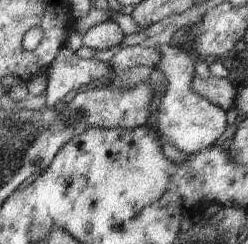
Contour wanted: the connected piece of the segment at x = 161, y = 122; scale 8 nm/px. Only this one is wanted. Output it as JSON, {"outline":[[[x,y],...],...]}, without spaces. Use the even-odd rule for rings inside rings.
{"outline":[[[163,44],[157,45],[155,49],[161,55],[159,63],[155,66],[167,77],[167,91],[161,98],[159,109],[155,113],[157,133],[163,142],[168,141],[187,155],[199,153],[202,149],[213,145],[225,133],[227,112],[193,91],[191,81],[196,75],[195,57],[188,46],[172,47],[169,44]]]}

